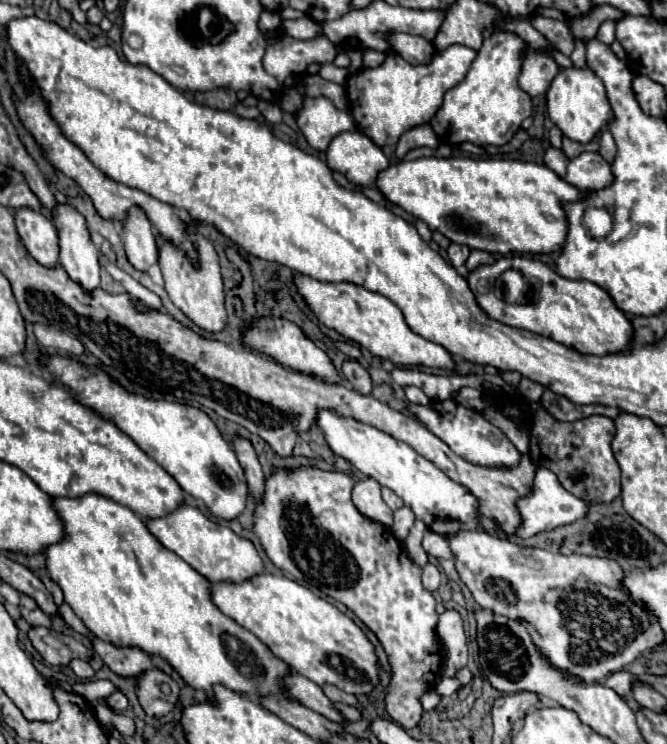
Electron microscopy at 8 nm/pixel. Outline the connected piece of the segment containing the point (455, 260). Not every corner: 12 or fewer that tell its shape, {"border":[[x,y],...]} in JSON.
{"border":[[450,244],[448,258],[454,268],[464,266],[470,248]]}

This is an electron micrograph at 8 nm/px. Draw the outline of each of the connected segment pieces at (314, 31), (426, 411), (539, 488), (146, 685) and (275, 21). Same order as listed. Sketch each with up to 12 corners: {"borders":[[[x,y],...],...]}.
{"borders":[[[308,16],[284,20],[282,30],[296,40],[314,40],[321,25]],[[454,400],[410,410],[458,456],[512,468],[500,428]],[[538,468],[532,490],[516,500],[514,536],[584,518],[588,504],[568,494],[554,472]],[[158,668],[136,680],[146,714],[162,718],[178,702],[178,684]],[[264,10],[260,14],[260,30],[276,30],[282,22],[278,12]]]}

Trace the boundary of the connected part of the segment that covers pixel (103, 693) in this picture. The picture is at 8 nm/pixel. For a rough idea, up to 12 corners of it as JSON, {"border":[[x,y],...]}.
{"border":[[110,680],[76,682],[72,690],[90,702],[116,692]]}

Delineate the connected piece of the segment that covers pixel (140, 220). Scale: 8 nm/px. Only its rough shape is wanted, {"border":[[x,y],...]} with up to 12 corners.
{"border":[[140,208],[124,224],[130,264],[148,272],[158,264],[158,238]]}

